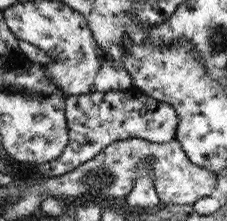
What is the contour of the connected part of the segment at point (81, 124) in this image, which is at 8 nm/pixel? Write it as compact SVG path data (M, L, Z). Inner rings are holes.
M136 86L126 91L70 95L66 101L66 117L70 126L70 140L64 156L60 156L60 160L36 165L36 172L40 172L45 178L62 176L74 170L120 140L138 138L158 144L170 142L175 139L179 126L178 113L170 104L155 100Z

